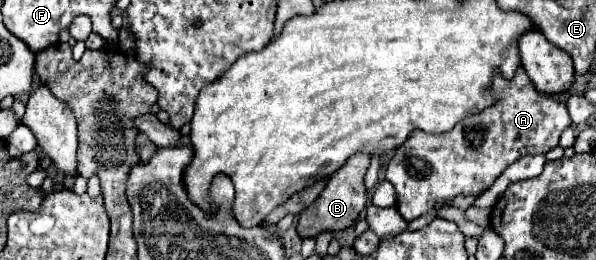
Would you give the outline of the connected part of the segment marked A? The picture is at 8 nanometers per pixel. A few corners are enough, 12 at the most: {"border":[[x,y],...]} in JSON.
{"border":[[522,68],[494,106],[412,132],[386,166],[404,220],[486,190],[572,126]]}

